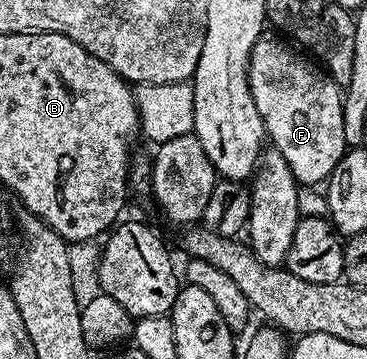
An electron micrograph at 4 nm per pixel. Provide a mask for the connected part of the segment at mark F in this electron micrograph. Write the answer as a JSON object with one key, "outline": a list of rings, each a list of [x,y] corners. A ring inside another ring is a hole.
{"outline":[[[266,30],[251,51],[248,79],[251,96],[264,120],[271,145],[288,161],[291,173],[303,187],[325,183],[348,150],[343,133],[343,93],[335,79],[318,74],[277,33]]]}

